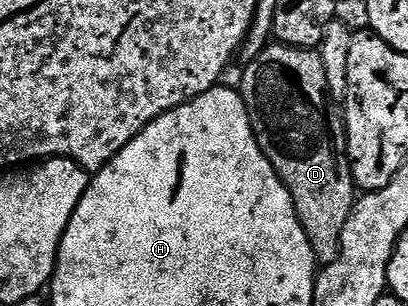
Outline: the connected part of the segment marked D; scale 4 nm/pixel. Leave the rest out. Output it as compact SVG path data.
M269 44L244 64L246 66L241 74L239 93L251 120L251 132L255 132L255 140L263 156L267 156L267 160L281 177L281 183L285 185L287 192L291 192L297 219L307 232L314 259L321 264L333 262L337 259L341 245L341 233L355 205L355 187L348 165L343 164L342 155L340 158L333 147L333 134L329 131L327 74L323 72L320 53L316 49L300 50L297 46Z

